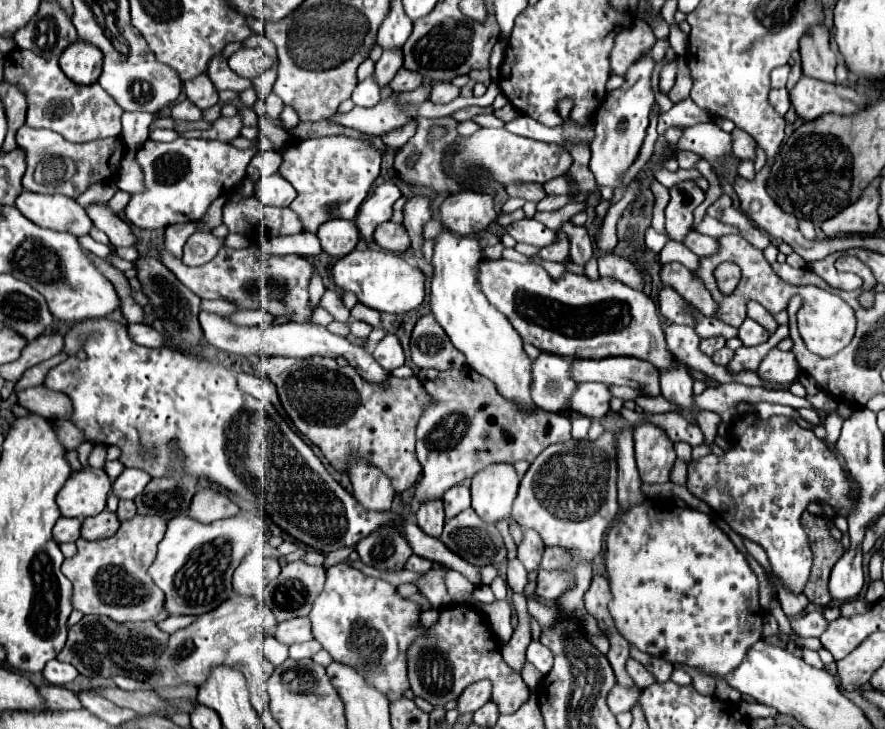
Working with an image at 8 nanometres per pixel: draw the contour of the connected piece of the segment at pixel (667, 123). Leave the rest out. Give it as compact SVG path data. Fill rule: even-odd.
M687 97L687 99L683 99L683 101L675 103L667 113L663 113L663 115L659 117L657 133L663 135L663 133L665 133L669 127L673 127L673 125L693 127L693 125L697 125L697 123L713 123L713 117L711 117L707 111L699 109L699 107L691 101L691 97Z

